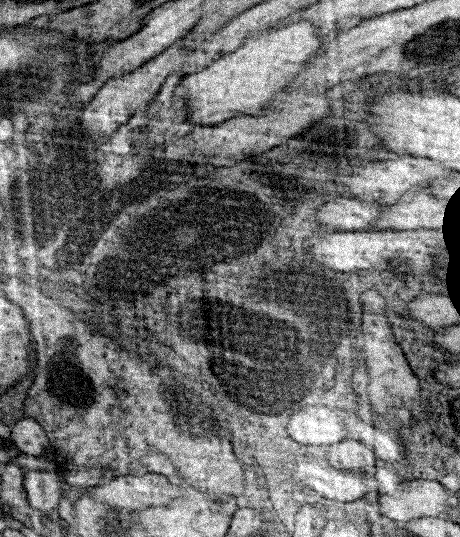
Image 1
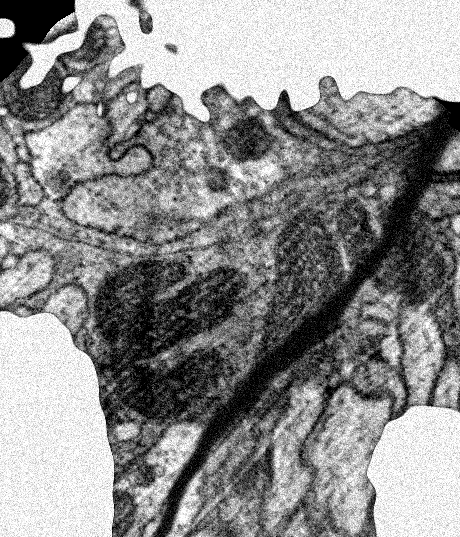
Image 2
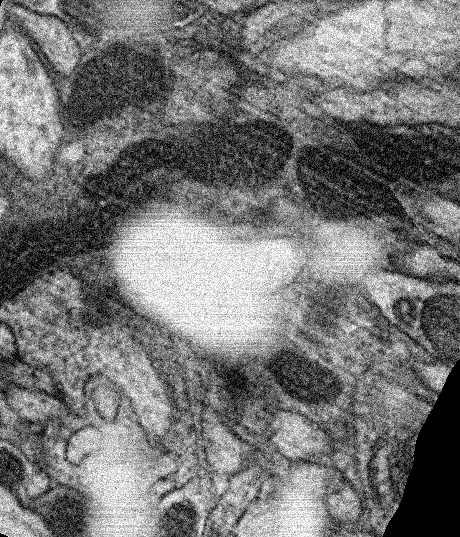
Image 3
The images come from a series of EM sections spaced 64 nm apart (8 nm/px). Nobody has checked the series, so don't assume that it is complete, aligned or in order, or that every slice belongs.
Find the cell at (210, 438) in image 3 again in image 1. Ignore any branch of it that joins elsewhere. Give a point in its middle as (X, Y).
(333, 486)

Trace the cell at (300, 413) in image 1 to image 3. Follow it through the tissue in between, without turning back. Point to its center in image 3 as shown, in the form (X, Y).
(295, 437)

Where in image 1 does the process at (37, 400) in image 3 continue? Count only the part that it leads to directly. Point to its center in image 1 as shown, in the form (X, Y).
(135, 495)

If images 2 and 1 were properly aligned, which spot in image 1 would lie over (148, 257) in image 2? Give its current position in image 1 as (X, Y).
(224, 398)

